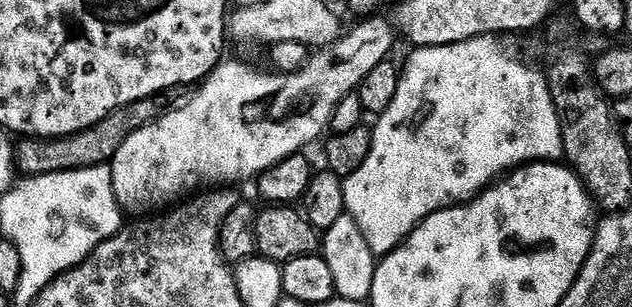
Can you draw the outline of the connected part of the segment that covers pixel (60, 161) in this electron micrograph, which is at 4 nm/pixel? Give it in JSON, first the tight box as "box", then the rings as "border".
{"box":[16,98,164,178],"border":[[[151,98],[132,102],[112,114],[108,114],[108,118],[96,122],[96,126],[71,136],[19,139],[16,144],[17,167],[23,177],[29,178],[67,172],[77,168],[95,168],[101,164],[109,165],[113,161],[116,150],[120,150],[120,146],[124,146],[124,142],[133,132],[153,124],[159,116],[163,115],[164,107],[162,108],[160,101],[161,99]]]}

